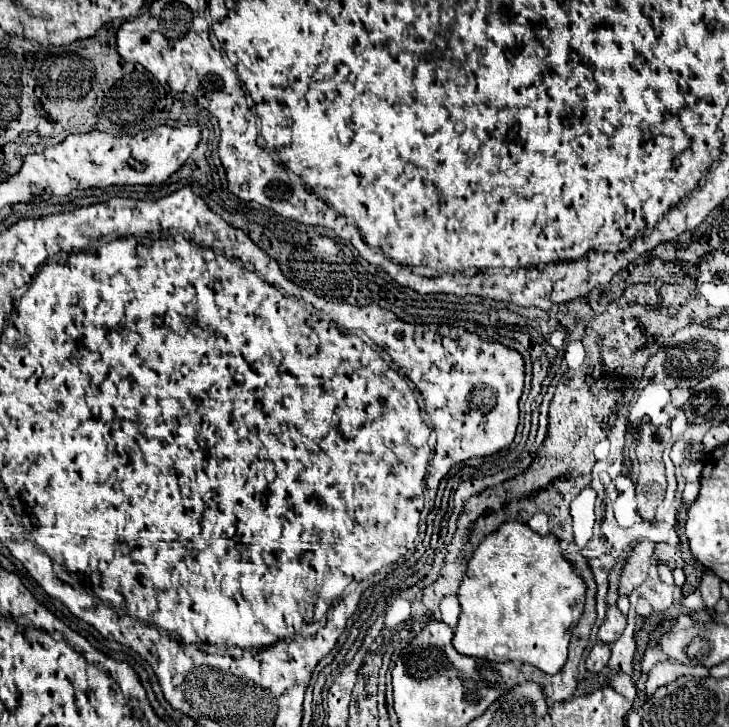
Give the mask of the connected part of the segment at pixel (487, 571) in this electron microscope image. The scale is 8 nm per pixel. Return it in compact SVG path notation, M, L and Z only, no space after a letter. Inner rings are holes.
M505 522L477 546L457 596L461 602L461 616L453 646L459 654L487 658L491 662L529 662L547 674L555 674L567 660L571 628L579 622L583 612L585 584L563 558L559 540L553 534L539 536L527 524ZM501 646L507 648L507 654L499 654L497 648Z

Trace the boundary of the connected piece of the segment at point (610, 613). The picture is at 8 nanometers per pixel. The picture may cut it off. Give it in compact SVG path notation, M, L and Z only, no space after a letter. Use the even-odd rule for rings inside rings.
M611 606L611 608L607 610L605 622L601 624L601 628L599 628L599 634L597 634L597 636L599 636L599 640L601 640L601 642L613 644L613 642L623 634L625 626L627 626L627 618L619 612L619 608L617 608L617 606Z

